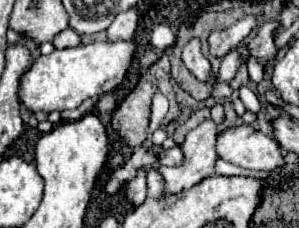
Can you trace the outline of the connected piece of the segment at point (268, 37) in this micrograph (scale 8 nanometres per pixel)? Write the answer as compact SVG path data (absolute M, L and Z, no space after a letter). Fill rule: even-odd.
M276 19L265 22L265 25L259 29L257 37L249 43L249 53L259 57L263 65L277 51L274 34L278 26L279 23Z

